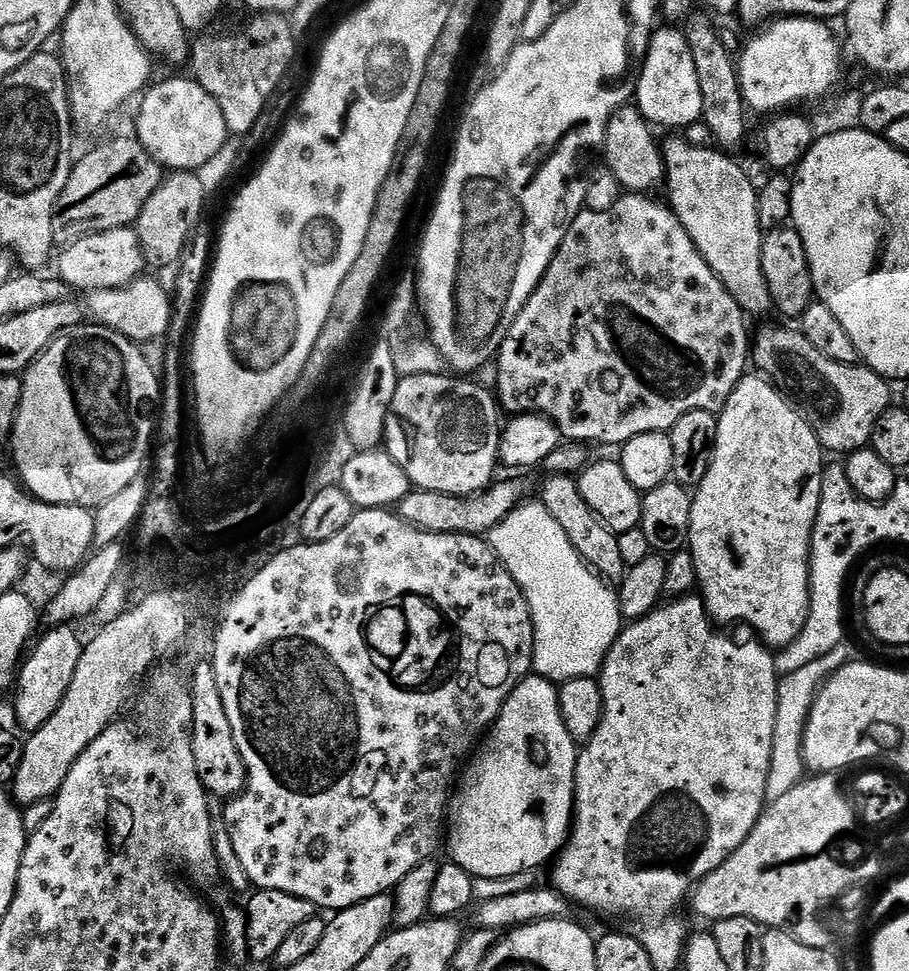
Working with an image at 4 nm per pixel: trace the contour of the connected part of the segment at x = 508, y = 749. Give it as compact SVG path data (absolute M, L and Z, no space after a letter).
M529 674L516 685L516 689L508 695L498 718L492 723L482 743L475 749L474 755L467 761L458 783L450 796L450 803L446 809L446 848L451 863L462 866L472 877L482 879L504 879L519 872L540 870L544 863L551 861L564 847L570 827L574 819L574 801L576 799L576 757L578 755L577 741L566 730L566 722L562 722L560 713L560 694L557 685L544 676Z

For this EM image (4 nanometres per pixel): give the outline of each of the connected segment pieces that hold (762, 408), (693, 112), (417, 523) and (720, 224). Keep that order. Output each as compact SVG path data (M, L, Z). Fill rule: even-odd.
M746 374L738 382L738 386L734 386L726 406L718 413L718 434L714 442L712 461L706 470L706 478L702 478L702 482L697 484L694 489L686 548L694 558L698 595L704 602L704 608L717 625L749 624L757 632L753 633L772 650L782 650L787 644L794 642L794 638L798 638L798 634L802 634L802 630L806 626L808 607L810 606L808 563L812 549L812 531L814 530L814 522L818 518L818 502L822 494L822 474L826 467L824 456L826 457L825 449L820 447L814 430L800 415L797 405L772 381L765 380L759 374Z
M662 26L653 31L647 54L636 78L638 86L636 88L635 85L634 88L634 102L640 113L655 127L684 128L698 124L703 119L702 90L699 89L698 72L694 67L694 58L691 57L687 35L681 29L680 31L674 29L677 27L668 27L672 28Z
M500 480L473 496L422 492L413 490L402 498L398 514L407 524L434 534L466 534L467 536L487 537L492 529L501 524L515 508L519 508L524 496L524 484L520 480ZM524 496L524 497L523 497Z
M688 140L663 141L667 203L682 222L710 270L726 286L730 298L749 317L773 311L770 290L762 274L764 233L758 222L757 185L735 164L733 157L715 147L699 148Z

